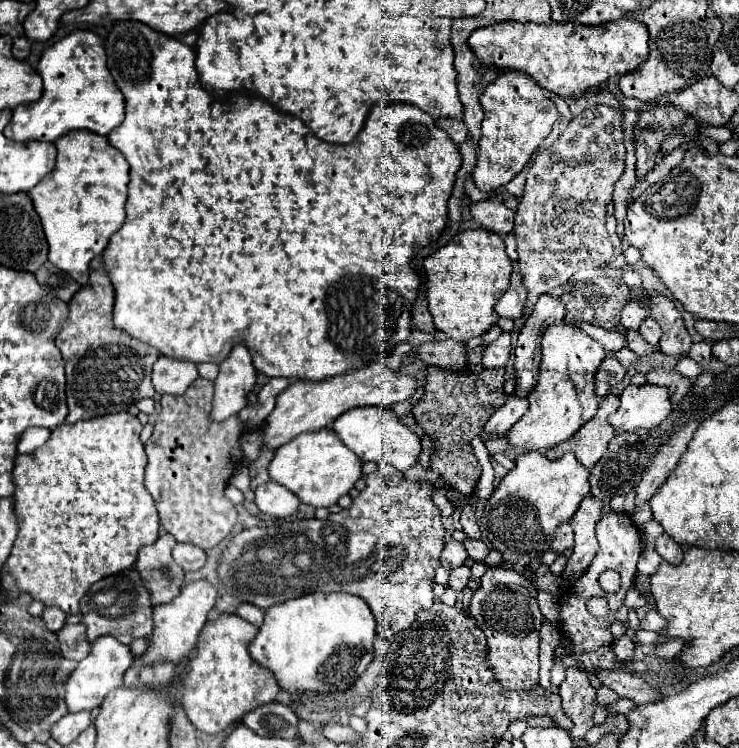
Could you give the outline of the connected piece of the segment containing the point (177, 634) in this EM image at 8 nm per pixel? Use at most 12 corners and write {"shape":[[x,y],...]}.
{"shape":[[193,581],[153,607],[143,665],[181,663],[195,649],[217,589]]}

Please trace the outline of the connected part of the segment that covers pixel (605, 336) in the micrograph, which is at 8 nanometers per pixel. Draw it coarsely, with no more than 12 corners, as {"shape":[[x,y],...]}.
{"shape":[[579,325],[607,351],[627,347],[627,335],[603,331],[601,327]]}

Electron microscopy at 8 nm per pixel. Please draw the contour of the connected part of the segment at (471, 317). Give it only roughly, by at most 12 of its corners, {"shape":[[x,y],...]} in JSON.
{"shape":[[487,229],[423,259],[427,309],[455,341],[497,323],[511,259]]}

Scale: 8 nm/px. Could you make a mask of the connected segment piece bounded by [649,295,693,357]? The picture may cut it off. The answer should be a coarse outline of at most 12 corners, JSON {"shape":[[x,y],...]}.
{"shape":[[653,295],[649,317],[663,329],[659,349],[687,357],[693,343],[673,301]]}

